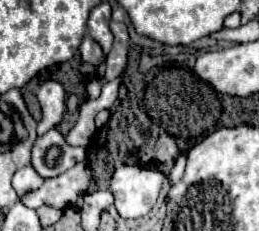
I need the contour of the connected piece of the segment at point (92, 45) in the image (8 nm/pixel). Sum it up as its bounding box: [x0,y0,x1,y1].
[80,34,104,66]

